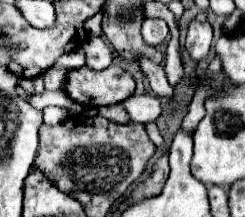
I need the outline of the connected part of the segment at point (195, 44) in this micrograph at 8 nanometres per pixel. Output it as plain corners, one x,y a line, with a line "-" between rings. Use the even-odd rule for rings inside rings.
190,22
184,46
194,62
208,58
212,48
212,26
208,22

